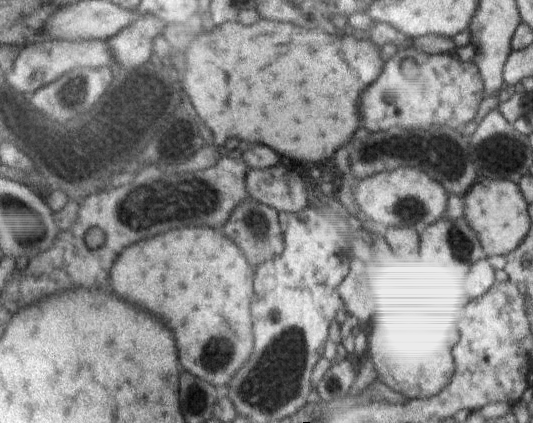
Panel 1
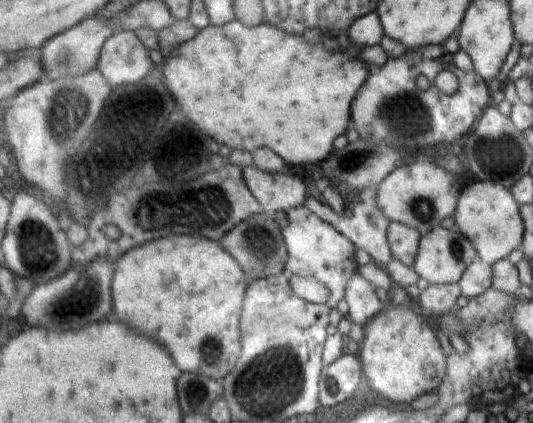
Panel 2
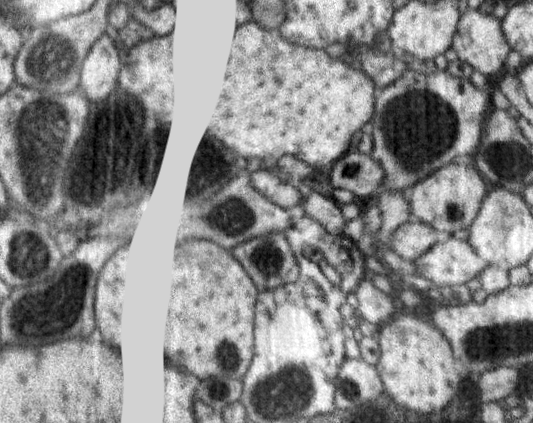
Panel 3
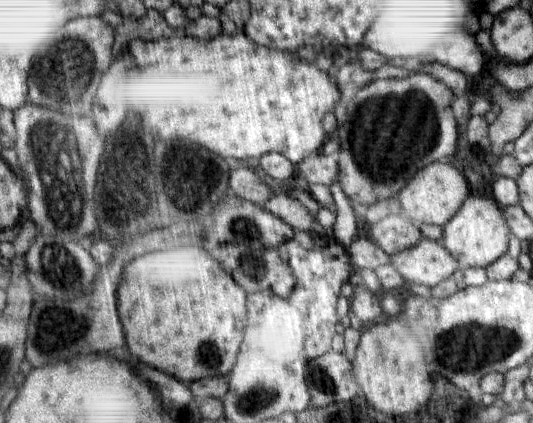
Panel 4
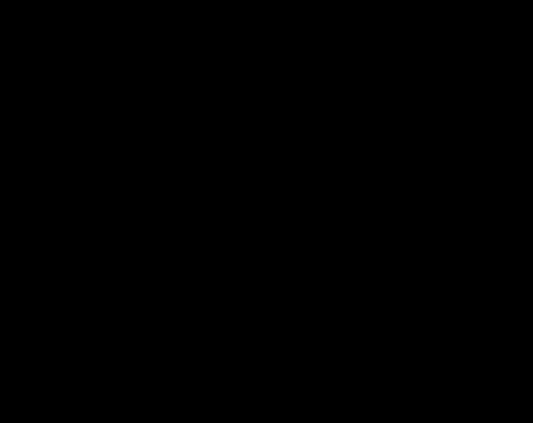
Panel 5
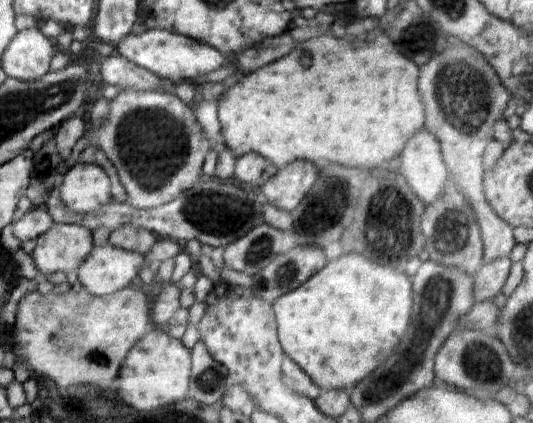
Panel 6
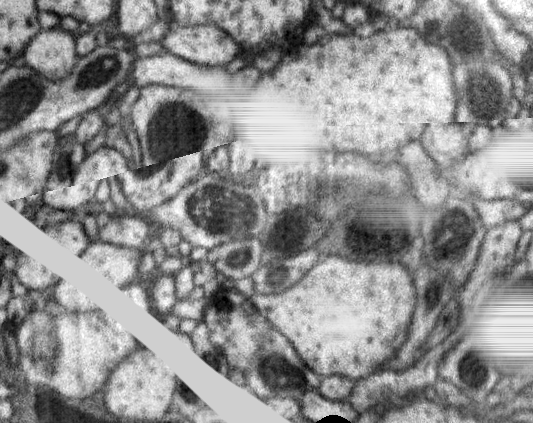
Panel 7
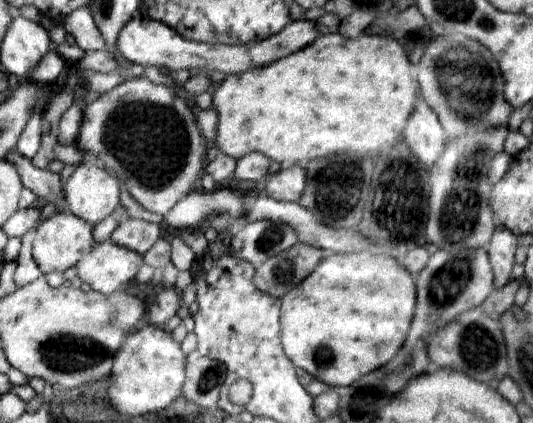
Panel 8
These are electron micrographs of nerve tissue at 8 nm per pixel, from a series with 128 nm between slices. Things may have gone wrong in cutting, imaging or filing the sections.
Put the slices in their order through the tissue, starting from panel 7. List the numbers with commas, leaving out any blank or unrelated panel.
7, 6, 8, 4, 3, 2, 1

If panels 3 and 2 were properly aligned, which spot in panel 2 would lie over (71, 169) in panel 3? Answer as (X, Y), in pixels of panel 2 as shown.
(89, 172)

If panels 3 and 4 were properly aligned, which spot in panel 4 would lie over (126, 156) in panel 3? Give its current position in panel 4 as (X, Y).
(141, 158)

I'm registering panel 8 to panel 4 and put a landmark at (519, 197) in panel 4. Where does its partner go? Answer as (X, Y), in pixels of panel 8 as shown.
(13, 197)

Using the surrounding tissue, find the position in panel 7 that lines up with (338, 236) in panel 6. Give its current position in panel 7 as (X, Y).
(329, 232)

